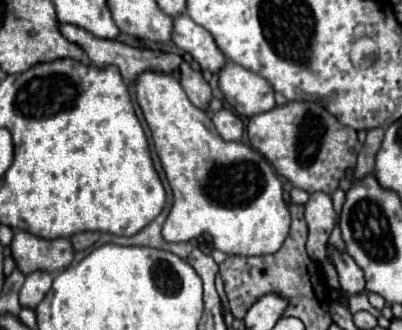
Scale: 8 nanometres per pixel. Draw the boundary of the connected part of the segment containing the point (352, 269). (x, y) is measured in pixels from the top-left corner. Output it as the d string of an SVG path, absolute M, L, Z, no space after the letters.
M328 248L328 250L330 250L330 258L336 264L342 290L350 296L362 294L366 290L366 280L364 280L364 274L362 274L360 266L346 252L338 252L334 248Z

